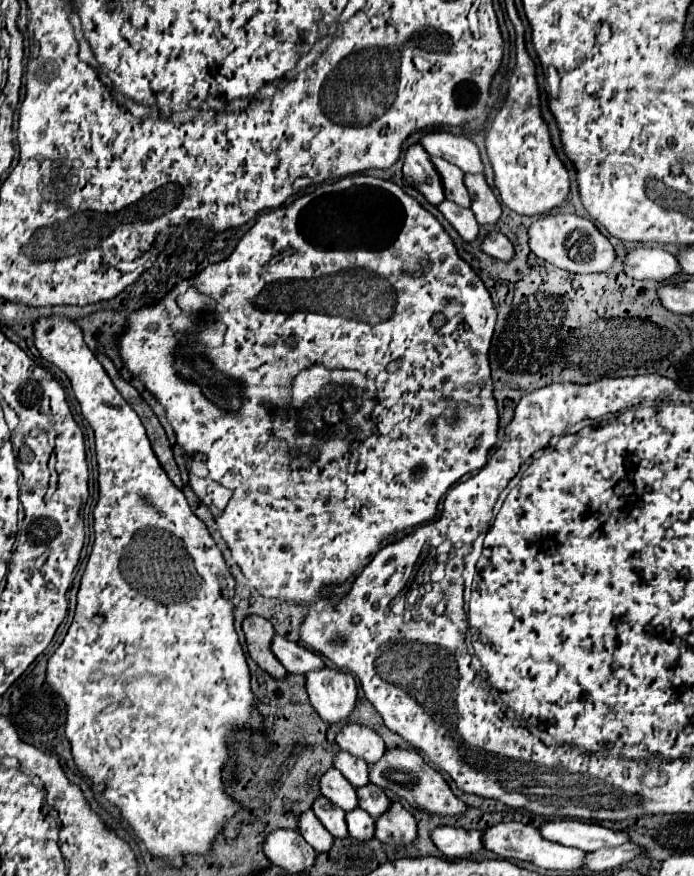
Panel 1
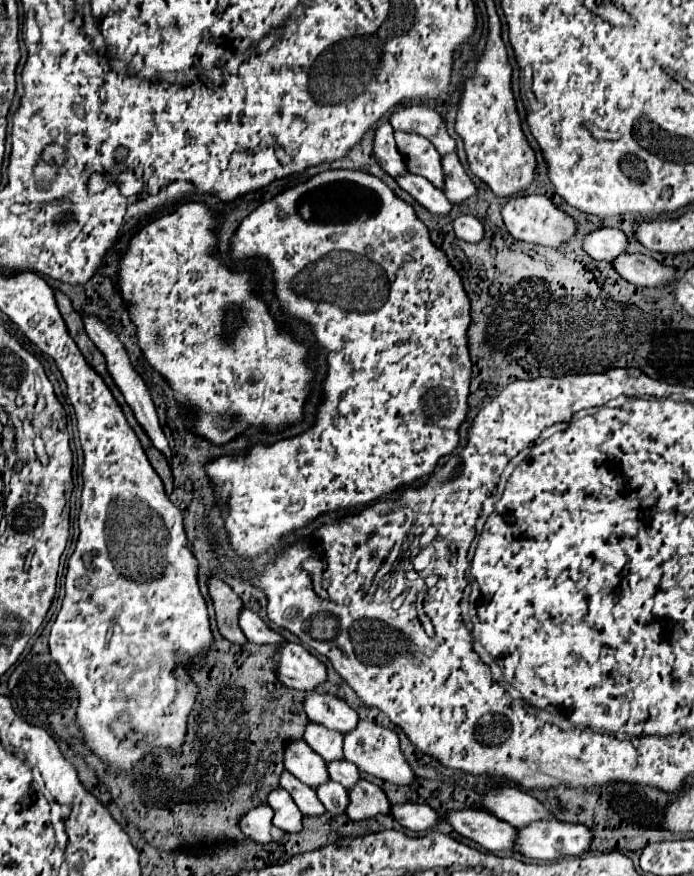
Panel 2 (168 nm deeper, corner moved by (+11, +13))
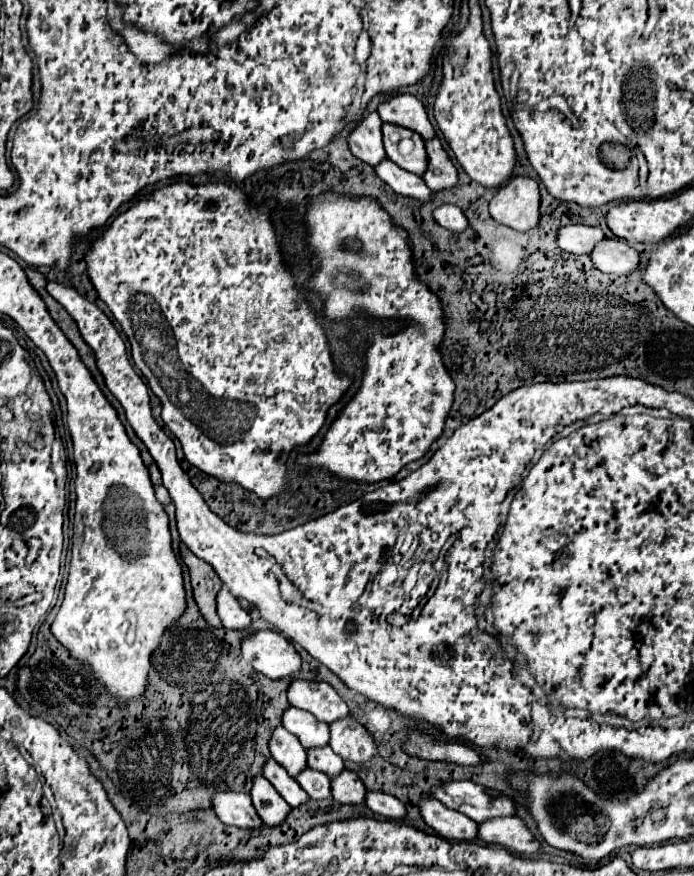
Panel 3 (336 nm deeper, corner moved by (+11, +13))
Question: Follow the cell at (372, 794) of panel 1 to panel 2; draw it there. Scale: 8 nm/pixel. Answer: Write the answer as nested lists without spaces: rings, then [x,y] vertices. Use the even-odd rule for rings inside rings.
[[[329,761],[327,763],[327,771],[329,777],[337,783],[341,783],[345,789],[349,789],[349,785],[353,785],[353,781],[359,781],[359,771],[357,767],[349,765],[349,761]]]

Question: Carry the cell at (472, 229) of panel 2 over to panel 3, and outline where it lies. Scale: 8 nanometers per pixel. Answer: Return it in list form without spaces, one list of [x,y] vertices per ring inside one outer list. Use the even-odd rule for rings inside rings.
[[[441,205],[439,209],[433,211],[433,217],[441,227],[445,227],[447,231],[453,231],[453,233],[461,233],[469,225],[465,213],[457,205]]]

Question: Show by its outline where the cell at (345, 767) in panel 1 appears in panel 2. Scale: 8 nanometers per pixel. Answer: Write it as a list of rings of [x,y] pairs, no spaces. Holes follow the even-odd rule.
[[[309,721],[303,733],[303,741],[315,751],[319,753],[325,761],[335,761],[335,759],[343,759],[341,753],[341,733],[337,731],[329,731],[327,727]]]

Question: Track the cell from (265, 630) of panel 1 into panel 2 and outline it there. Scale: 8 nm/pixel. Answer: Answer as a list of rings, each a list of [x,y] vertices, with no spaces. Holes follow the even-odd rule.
[[[207,573],[207,587],[215,607],[215,621],[217,621],[219,633],[225,635],[225,639],[231,639],[233,643],[243,643],[245,635],[237,623],[239,611],[243,609],[241,599],[217,573]]]

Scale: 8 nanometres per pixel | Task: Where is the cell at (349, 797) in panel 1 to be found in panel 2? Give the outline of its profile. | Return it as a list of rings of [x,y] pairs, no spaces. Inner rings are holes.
[[[301,739],[287,741],[283,765],[291,775],[295,775],[301,783],[309,787],[317,787],[329,781],[329,773],[325,771],[323,757],[317,757],[317,753],[313,753],[309,745],[305,745],[305,741]]]

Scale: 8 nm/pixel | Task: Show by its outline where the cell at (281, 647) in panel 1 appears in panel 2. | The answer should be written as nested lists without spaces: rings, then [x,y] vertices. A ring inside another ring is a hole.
[[[241,609],[239,613],[239,627],[243,631],[243,635],[247,637],[247,641],[259,643],[259,645],[283,645],[283,637],[275,631],[271,631],[257,613],[249,611],[249,609]]]

